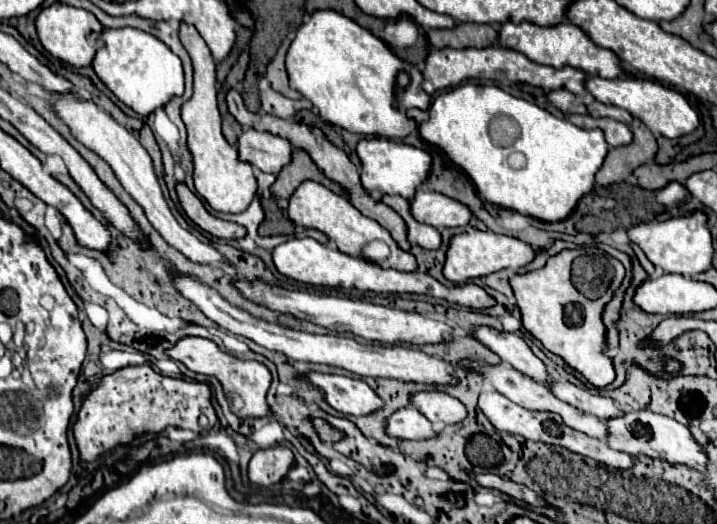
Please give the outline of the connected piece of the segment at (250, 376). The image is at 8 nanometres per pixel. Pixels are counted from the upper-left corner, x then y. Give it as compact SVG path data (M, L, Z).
M185 337L177 341L175 347L167 349L167 355L175 361L181 361L189 371L201 373L207 377L215 377L223 385L223 393L227 397L229 409L245 419L245 417L265 417L269 415L269 405L265 401L269 383L271 383L271 373L269 369L259 363L259 361L245 361L239 359L227 351L221 351L213 341L203 339L203 337Z

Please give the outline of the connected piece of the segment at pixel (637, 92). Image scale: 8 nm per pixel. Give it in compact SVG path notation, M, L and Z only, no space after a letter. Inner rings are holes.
M589 77L585 87L597 101L629 111L633 117L641 119L653 133L661 133L663 137L679 139L699 127L699 115L689 105L689 101L679 91L663 87L657 81L641 81L641 79L629 79L629 77L619 77L619 79Z

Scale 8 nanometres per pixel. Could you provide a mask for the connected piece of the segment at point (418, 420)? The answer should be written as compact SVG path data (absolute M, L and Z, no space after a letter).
M413 407L397 409L385 423L385 433L397 439L427 439L435 437L435 429L427 417L423 417Z

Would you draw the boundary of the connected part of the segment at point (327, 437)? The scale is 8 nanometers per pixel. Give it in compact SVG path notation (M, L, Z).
M315 419L315 421L313 421L313 425L315 425L315 429L319 431L319 437L321 437L323 441L327 441L327 443L337 441L337 439L341 439L341 437L343 437L343 433L341 433L341 431L331 429L323 419Z

